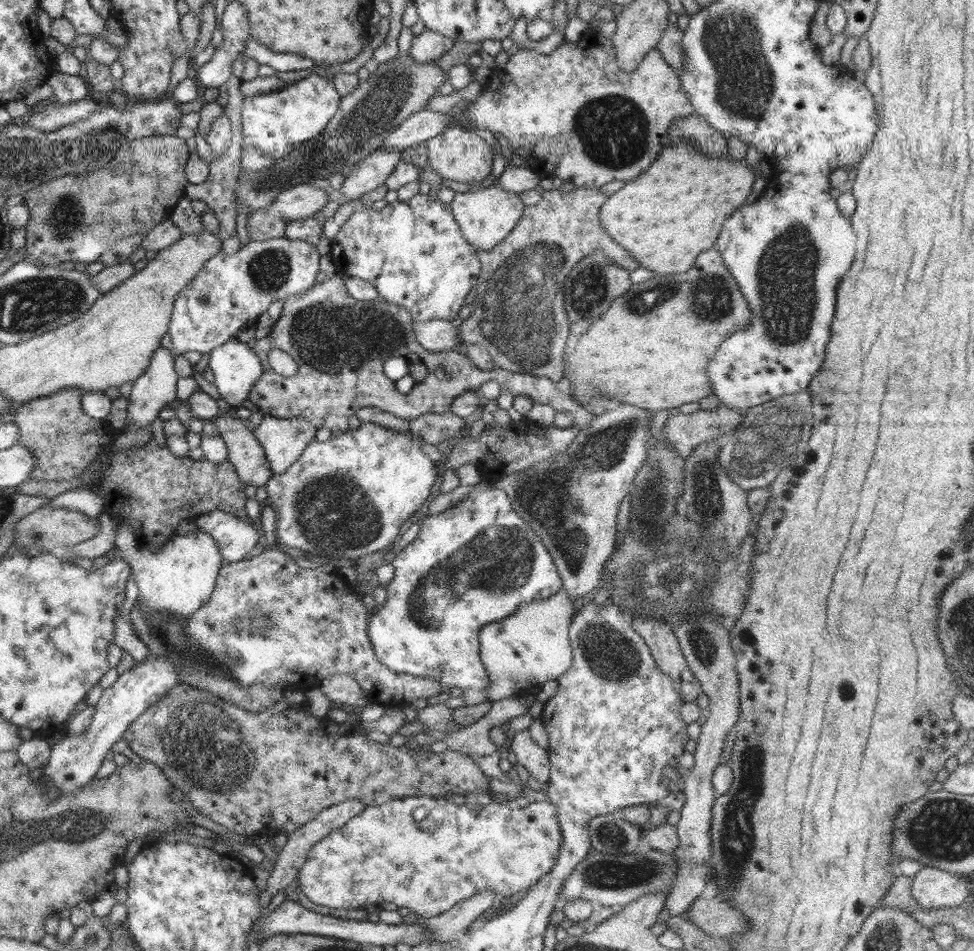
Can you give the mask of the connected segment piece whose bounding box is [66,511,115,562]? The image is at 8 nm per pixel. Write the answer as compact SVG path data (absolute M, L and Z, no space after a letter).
M103 511L98 516L99 533L90 540L66 547L66 558L72 562L74 556L94 559L105 555L114 544L114 520L108 511Z

